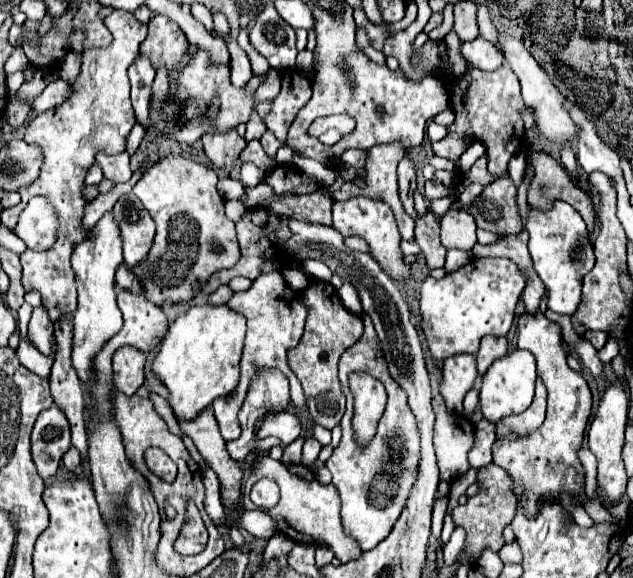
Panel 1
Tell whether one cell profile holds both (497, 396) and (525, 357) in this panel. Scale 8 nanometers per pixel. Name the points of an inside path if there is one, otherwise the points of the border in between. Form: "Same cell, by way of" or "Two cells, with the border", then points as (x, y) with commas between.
Same cell, by way of (512, 377)

